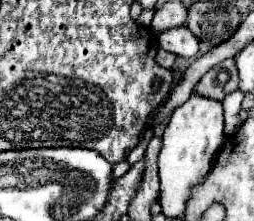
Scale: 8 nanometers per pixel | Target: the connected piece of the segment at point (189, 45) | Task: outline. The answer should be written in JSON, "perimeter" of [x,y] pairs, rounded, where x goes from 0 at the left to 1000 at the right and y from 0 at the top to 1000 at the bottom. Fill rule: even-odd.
{"perimeter":[[[713,118],[697,136],[650,136],[626,154],[626,208],[657,235],[681,235],[713,262],[760,262],[783,226],[776,172],[736,136],[736,118]]]}

